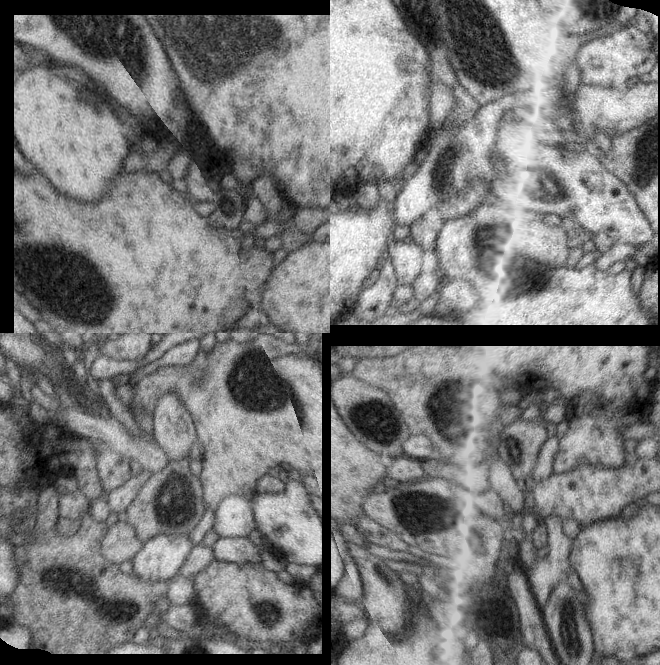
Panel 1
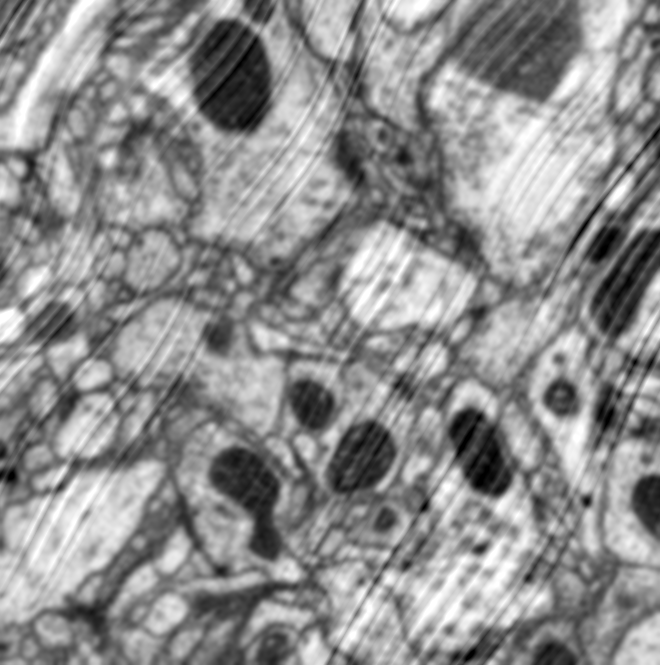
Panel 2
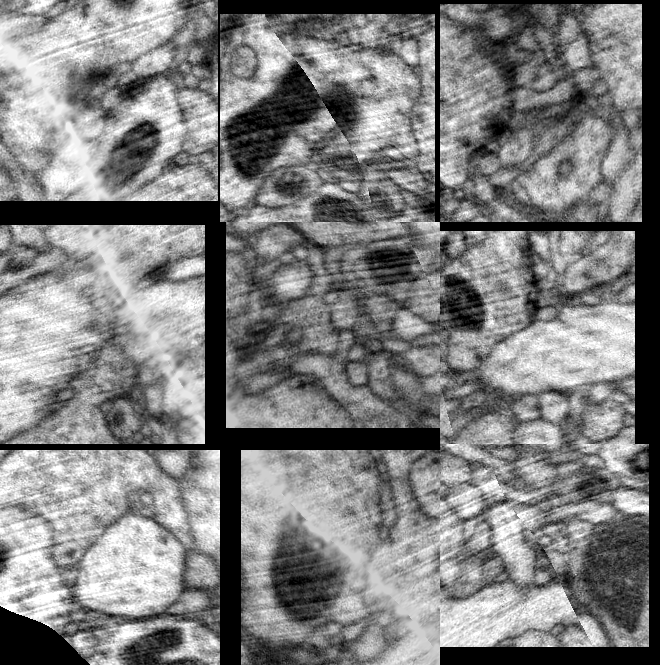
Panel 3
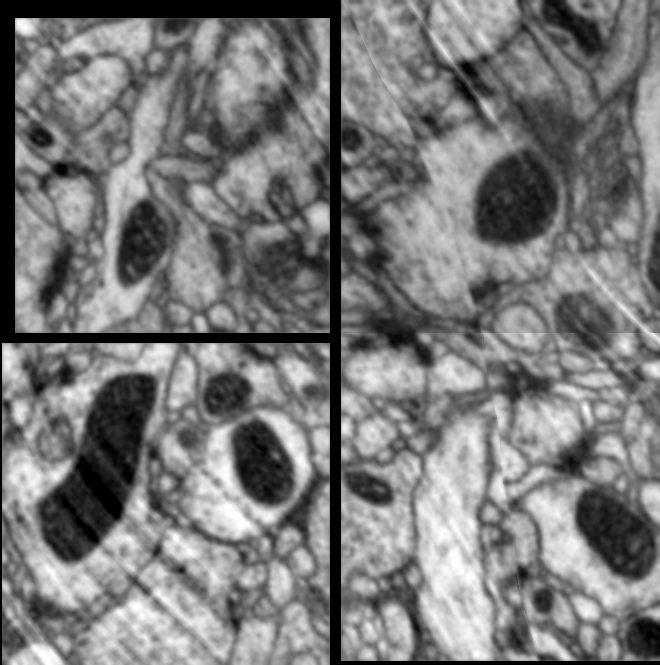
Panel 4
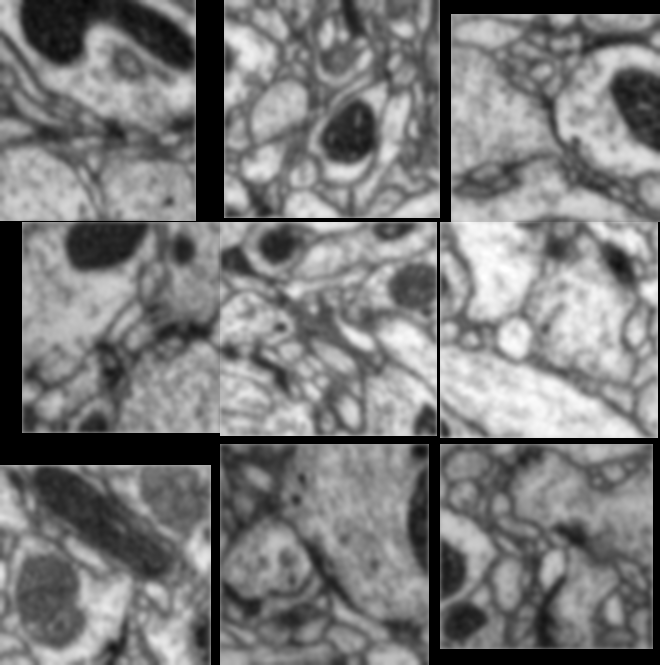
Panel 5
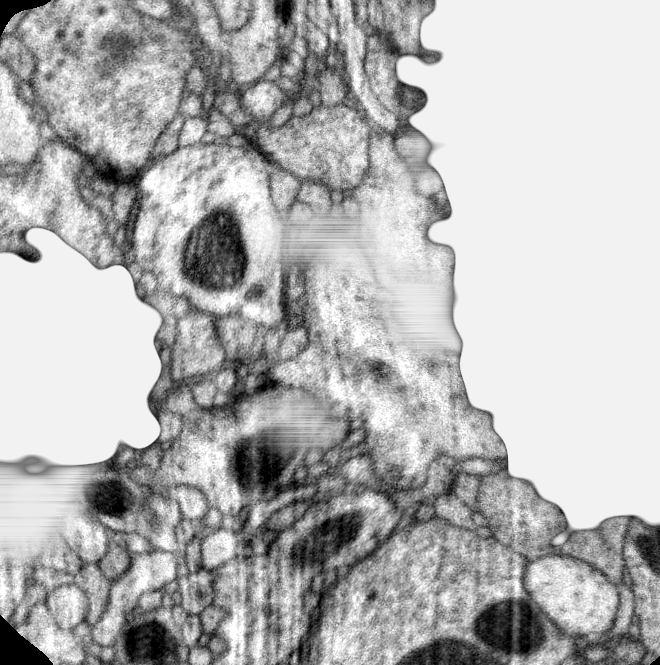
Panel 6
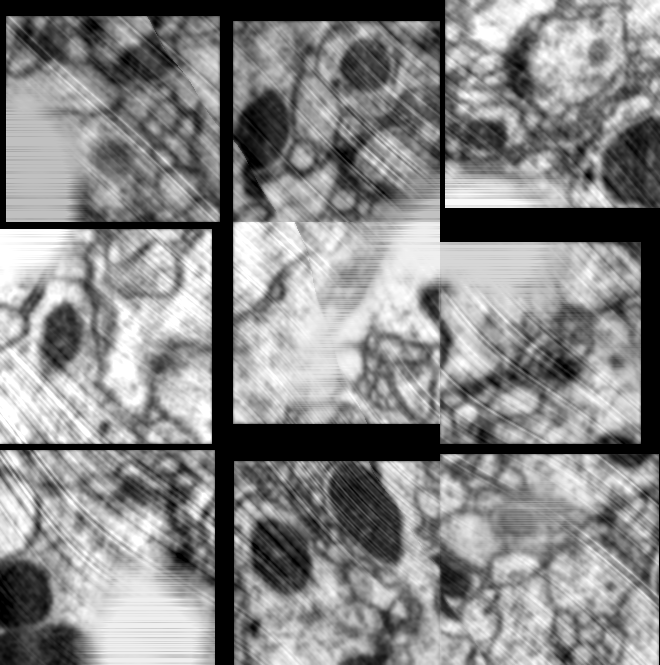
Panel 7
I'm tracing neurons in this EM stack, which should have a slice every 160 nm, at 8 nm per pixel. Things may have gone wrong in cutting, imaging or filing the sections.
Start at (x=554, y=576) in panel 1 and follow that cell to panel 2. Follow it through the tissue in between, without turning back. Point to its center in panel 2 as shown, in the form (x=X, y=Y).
(x=266, y=613)

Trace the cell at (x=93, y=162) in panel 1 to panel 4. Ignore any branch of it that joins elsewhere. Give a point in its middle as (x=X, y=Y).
(x=476, y=9)

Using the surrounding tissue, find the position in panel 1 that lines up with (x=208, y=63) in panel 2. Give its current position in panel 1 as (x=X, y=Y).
(x=60, y=309)

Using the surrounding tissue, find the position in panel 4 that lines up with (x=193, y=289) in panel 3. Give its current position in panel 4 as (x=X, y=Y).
(x=255, y=272)

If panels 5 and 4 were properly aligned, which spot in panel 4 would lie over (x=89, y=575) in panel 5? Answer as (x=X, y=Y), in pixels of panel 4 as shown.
(x=634, y=306)

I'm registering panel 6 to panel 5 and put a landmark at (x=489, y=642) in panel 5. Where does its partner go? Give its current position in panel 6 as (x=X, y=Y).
(x=192, y=367)

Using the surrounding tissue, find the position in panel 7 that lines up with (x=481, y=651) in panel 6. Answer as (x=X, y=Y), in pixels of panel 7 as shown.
(x=41, y=622)

